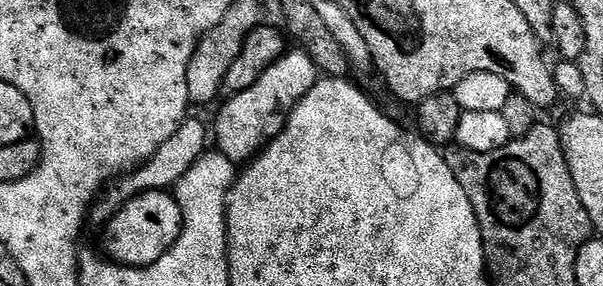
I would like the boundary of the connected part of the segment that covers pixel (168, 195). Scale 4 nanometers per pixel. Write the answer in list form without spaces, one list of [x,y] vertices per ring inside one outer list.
[[[145,190],[139,196],[123,201],[120,212],[112,216],[104,232],[104,248],[107,259],[125,264],[133,270],[142,270],[158,262],[178,242],[183,228],[182,210],[175,195],[168,190]]]

